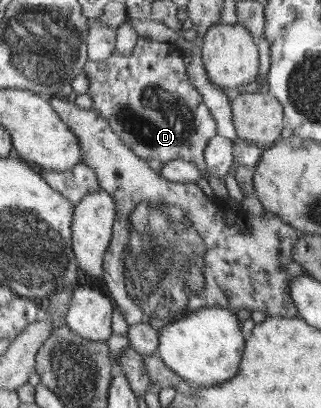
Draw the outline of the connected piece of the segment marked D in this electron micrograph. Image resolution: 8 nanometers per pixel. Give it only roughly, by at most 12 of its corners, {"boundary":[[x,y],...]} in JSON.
{"boundary":[[175,43],[84,67],[93,109],[144,160],[207,179],[218,122]]}

